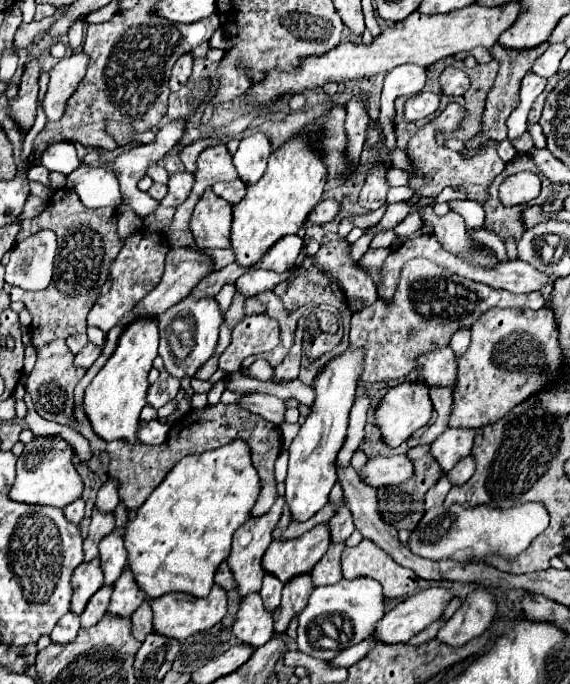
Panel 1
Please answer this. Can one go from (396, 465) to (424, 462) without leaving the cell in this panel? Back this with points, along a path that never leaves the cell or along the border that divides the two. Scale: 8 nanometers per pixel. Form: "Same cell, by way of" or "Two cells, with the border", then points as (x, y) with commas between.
Two cells, with the border (376, 489), (383, 486), (398, 486), (414, 476), (414, 464), (411, 462), (411, 459), (408, 459), (406, 454)

